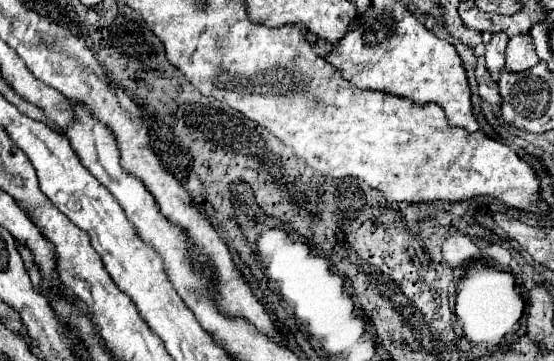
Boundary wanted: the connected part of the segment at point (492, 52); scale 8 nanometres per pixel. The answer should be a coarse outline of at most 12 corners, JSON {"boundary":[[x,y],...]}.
{"boundary":[[494,33],[486,45],[486,67],[498,73],[504,67],[506,33]]}

